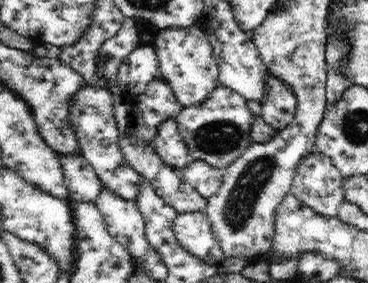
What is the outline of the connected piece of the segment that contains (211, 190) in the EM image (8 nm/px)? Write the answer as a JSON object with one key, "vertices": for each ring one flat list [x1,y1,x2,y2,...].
{"vertices":[[193,160,183,168,183,179,204,198,209,199,222,184,223,169,210,166,203,160]]}

